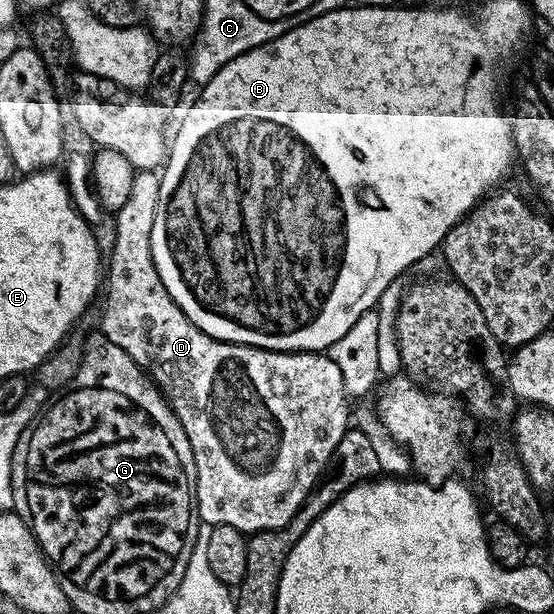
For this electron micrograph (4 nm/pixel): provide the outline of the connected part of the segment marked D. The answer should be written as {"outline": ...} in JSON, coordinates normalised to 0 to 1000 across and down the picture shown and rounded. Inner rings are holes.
{"outline":[[[253,277],[247,279],[242,296],[235,303],[235,322],[227,322],[227,336],[213,340],[206,350],[211,365],[211,386],[206,393],[204,417],[191,430],[191,469],[195,463],[195,477],[186,477],[190,505],[182,518],[181,534],[184,546],[199,557],[206,557],[206,564],[213,564],[220,570],[227,570],[227,577],[235,577],[235,583],[242,583],[242,590],[253,598],[258,606],[267,609],[269,619],[296,640],[296,650],[301,651],[305,661],[314,668],[314,674],[321,681],[321,687],[329,687],[329,700],[336,700],[336,713],[343,713],[343,726],[350,733],[350,759],[354,761],[354,837],[363,849],[375,857],[422,857],[433,866],[453,870],[457,866],[478,866],[480,863],[495,863],[516,857],[516,850],[523,850],[523,844],[531,844],[531,837],[545,824],[545,818],[552,811],[552,805],[569,792],[572,782],[578,780],[587,762],[592,761],[592,749],[603,739],[603,733],[610,726],[610,720],[617,720],[617,707],[626,704],[632,695],[632,678],[628,684],[628,660],[632,650],[625,638],[625,630],[619,627],[617,604],[610,603],[608,591],[601,590],[592,577],[585,573],[489,573],[478,567],[453,567],[442,560],[417,560],[406,554],[388,554],[379,550],[379,544],[372,544],[365,537],[357,537],[357,531],[350,531],[350,524],[343,524],[343,518],[336,518],[336,511],[329,511],[329,505],[314,492],[314,485],[307,485],[307,479],[300,472],[300,466],[292,466],[292,453],[285,453],[285,440],[278,433],[278,420],[271,407],[271,375],[278,375],[278,349],[285,349],[285,309],[289,308],[289,280],[282,277]]]}

